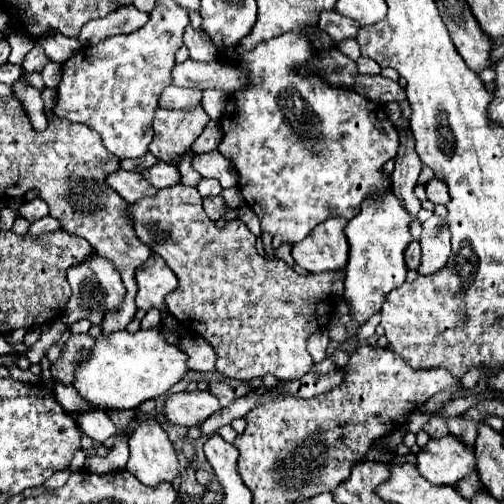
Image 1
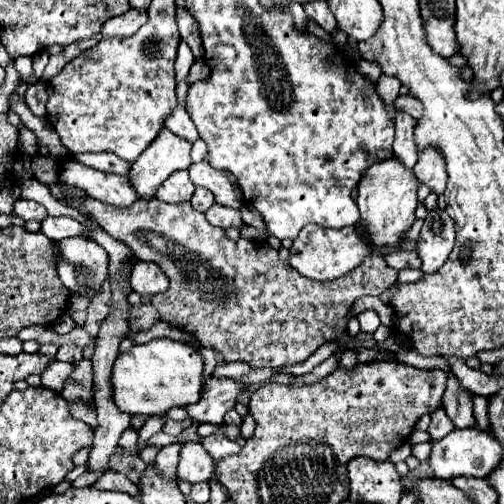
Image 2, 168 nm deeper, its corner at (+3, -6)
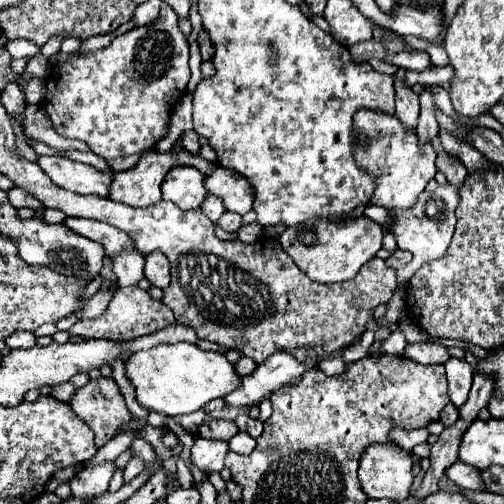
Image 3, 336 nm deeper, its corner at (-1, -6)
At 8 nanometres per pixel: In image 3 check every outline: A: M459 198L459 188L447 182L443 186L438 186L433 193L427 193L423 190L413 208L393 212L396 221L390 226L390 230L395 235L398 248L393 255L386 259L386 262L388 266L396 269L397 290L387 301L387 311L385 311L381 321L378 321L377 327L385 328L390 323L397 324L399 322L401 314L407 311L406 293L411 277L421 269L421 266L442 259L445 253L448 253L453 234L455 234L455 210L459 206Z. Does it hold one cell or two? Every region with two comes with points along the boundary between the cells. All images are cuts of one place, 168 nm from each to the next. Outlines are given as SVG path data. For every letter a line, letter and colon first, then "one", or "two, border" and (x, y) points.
A: two, border (397, 248), (407, 250), (411, 258), (406, 264), (396, 270)

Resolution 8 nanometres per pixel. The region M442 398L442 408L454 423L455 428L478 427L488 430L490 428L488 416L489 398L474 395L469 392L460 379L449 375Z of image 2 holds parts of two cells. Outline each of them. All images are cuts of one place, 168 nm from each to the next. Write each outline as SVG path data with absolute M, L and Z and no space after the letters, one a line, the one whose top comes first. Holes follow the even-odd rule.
M449 375L442 398L442 408L454 423L455 428L476 427L474 418L474 394L469 392L460 379Z
M474 395L474 418L478 429L488 430L490 428L488 416L489 398L480 395Z

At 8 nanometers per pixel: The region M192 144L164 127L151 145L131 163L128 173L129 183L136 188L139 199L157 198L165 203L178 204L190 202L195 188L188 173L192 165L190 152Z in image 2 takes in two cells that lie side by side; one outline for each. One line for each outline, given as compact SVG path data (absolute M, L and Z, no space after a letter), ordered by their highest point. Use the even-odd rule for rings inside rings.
M164 127L151 145L131 163L129 183L136 188L139 199L154 198L161 183L180 170L192 165L192 144Z
M180 170L161 183L154 198L171 204L190 202L195 188L191 183L188 170Z

